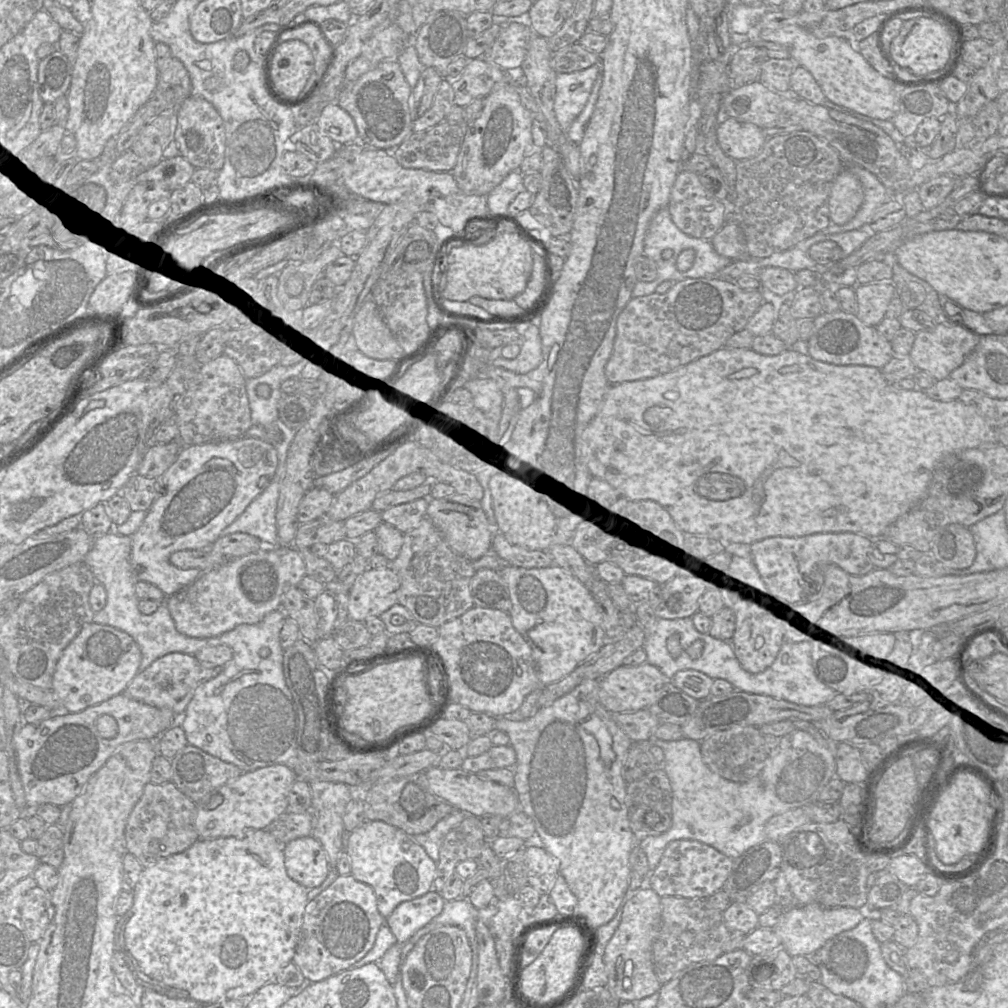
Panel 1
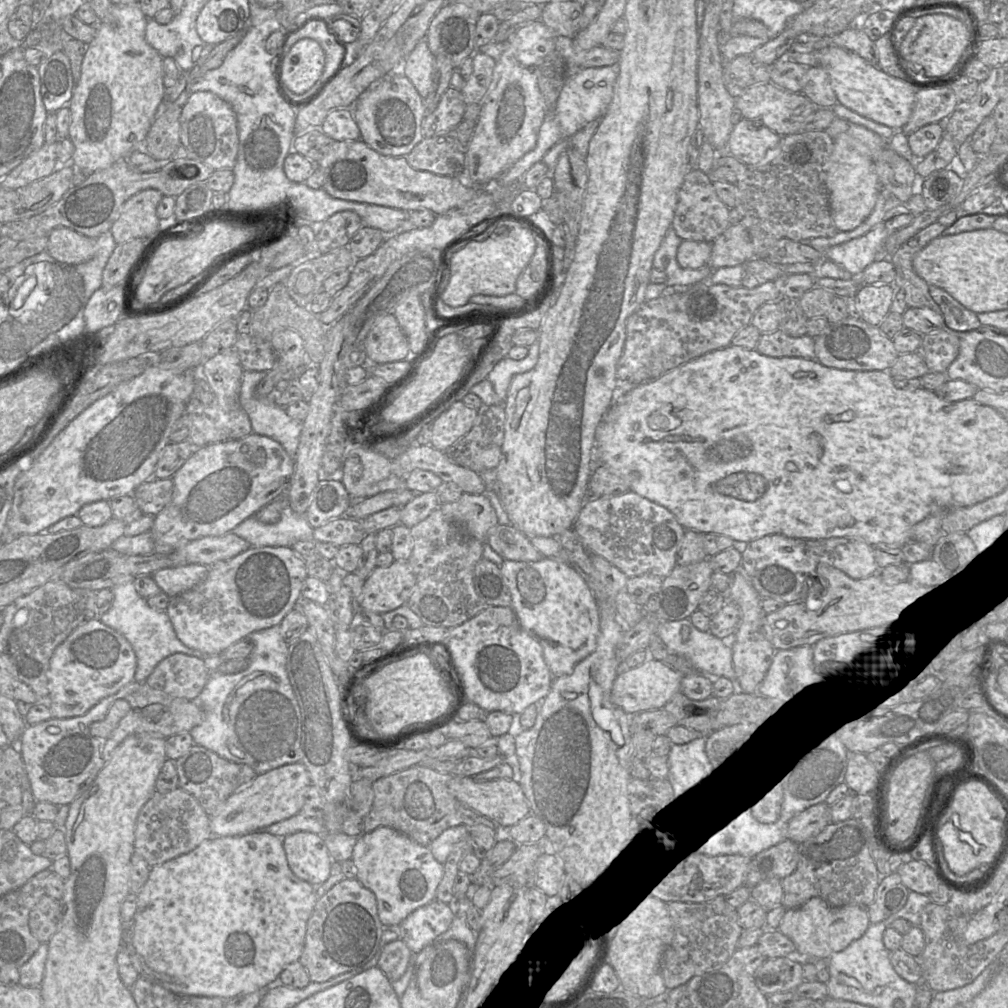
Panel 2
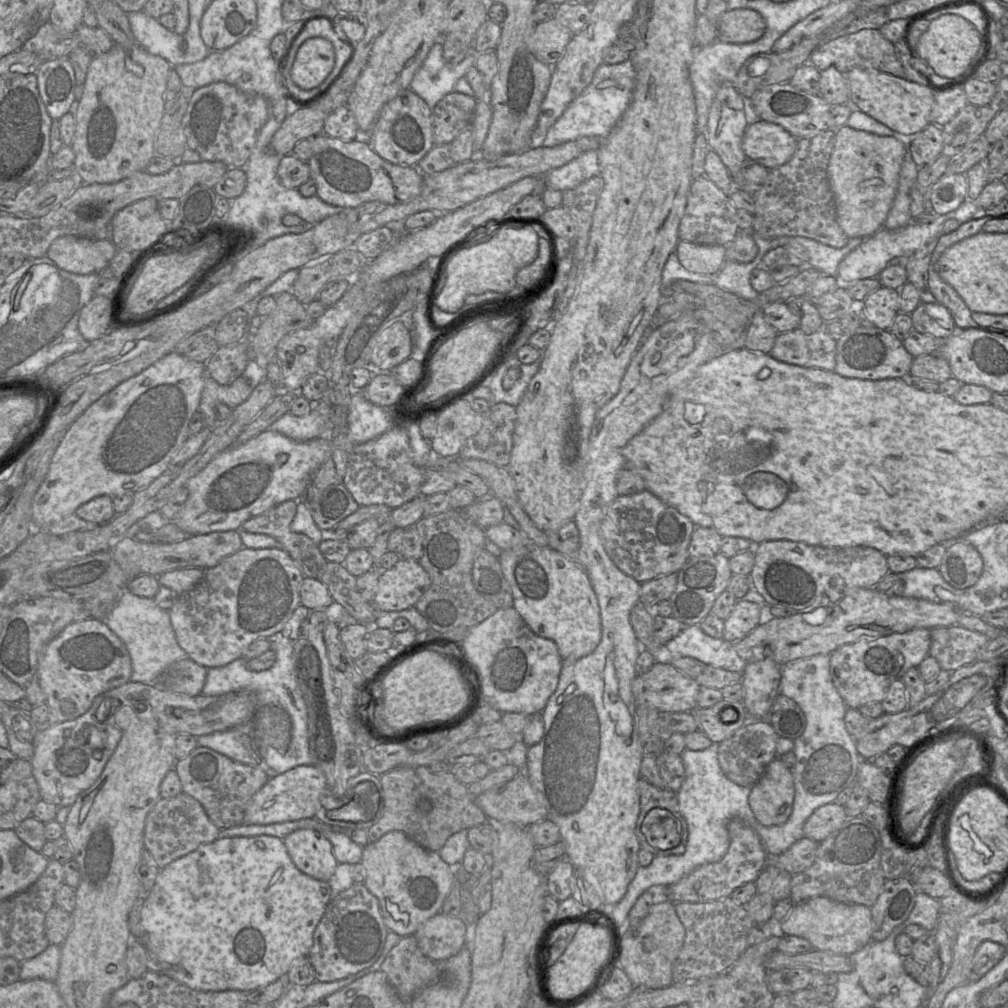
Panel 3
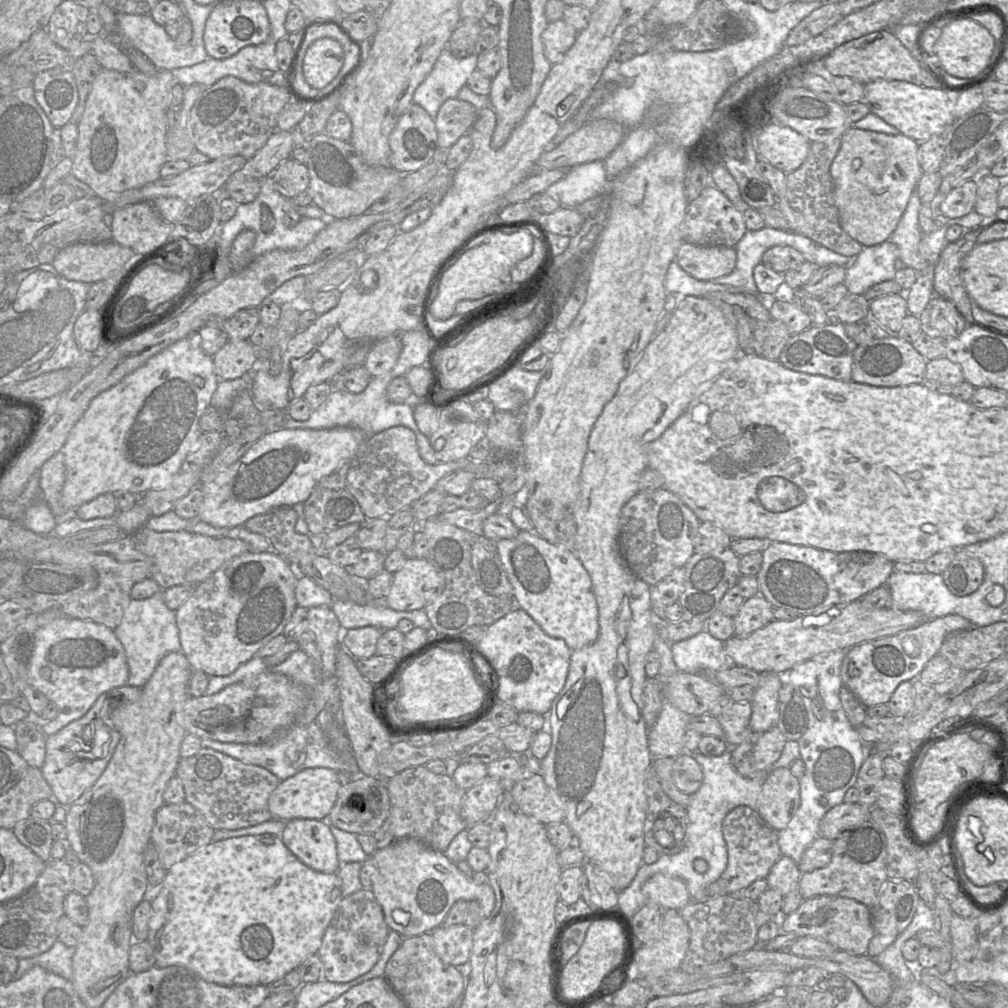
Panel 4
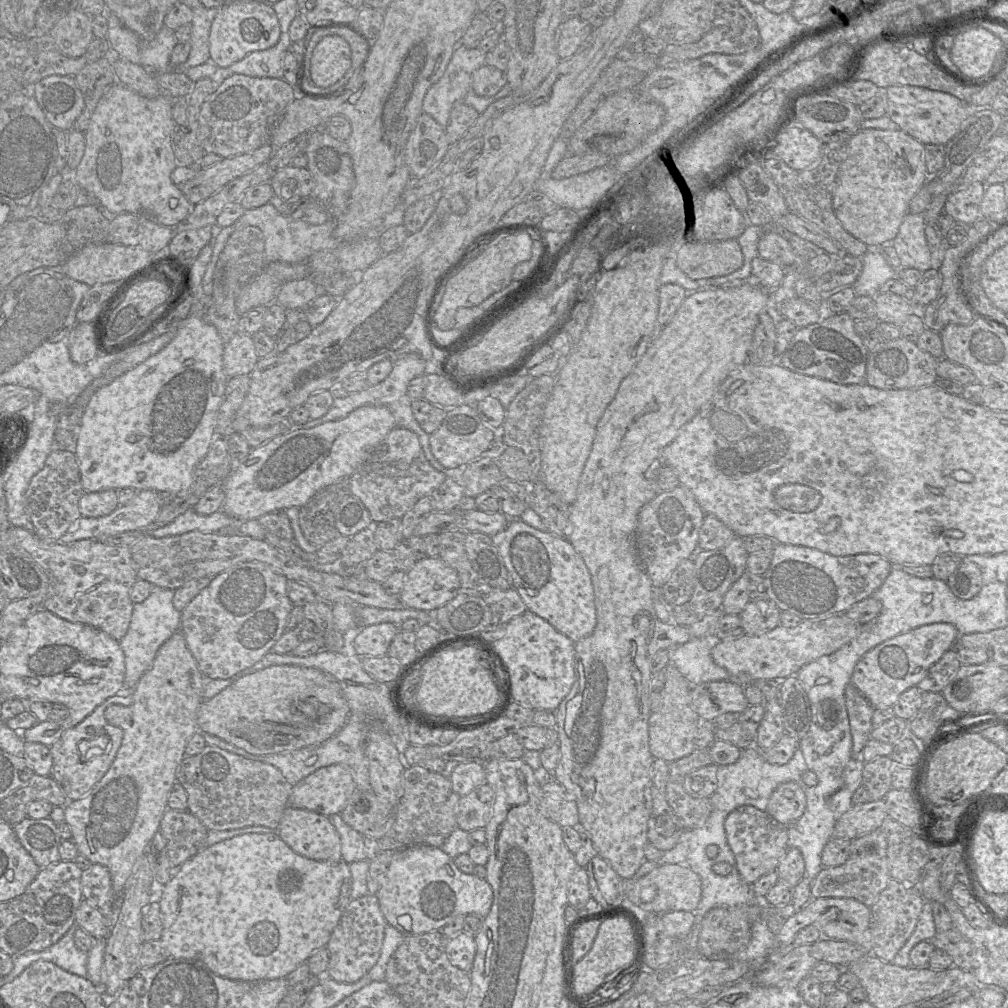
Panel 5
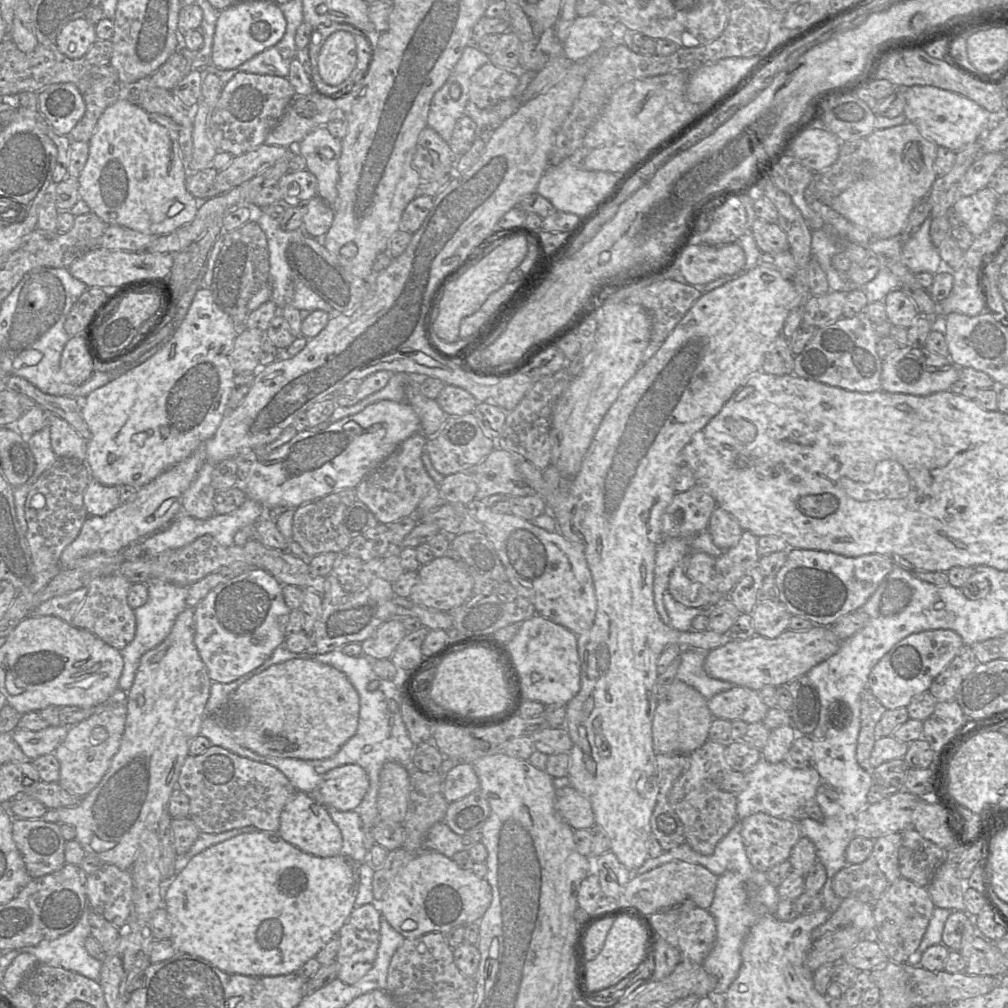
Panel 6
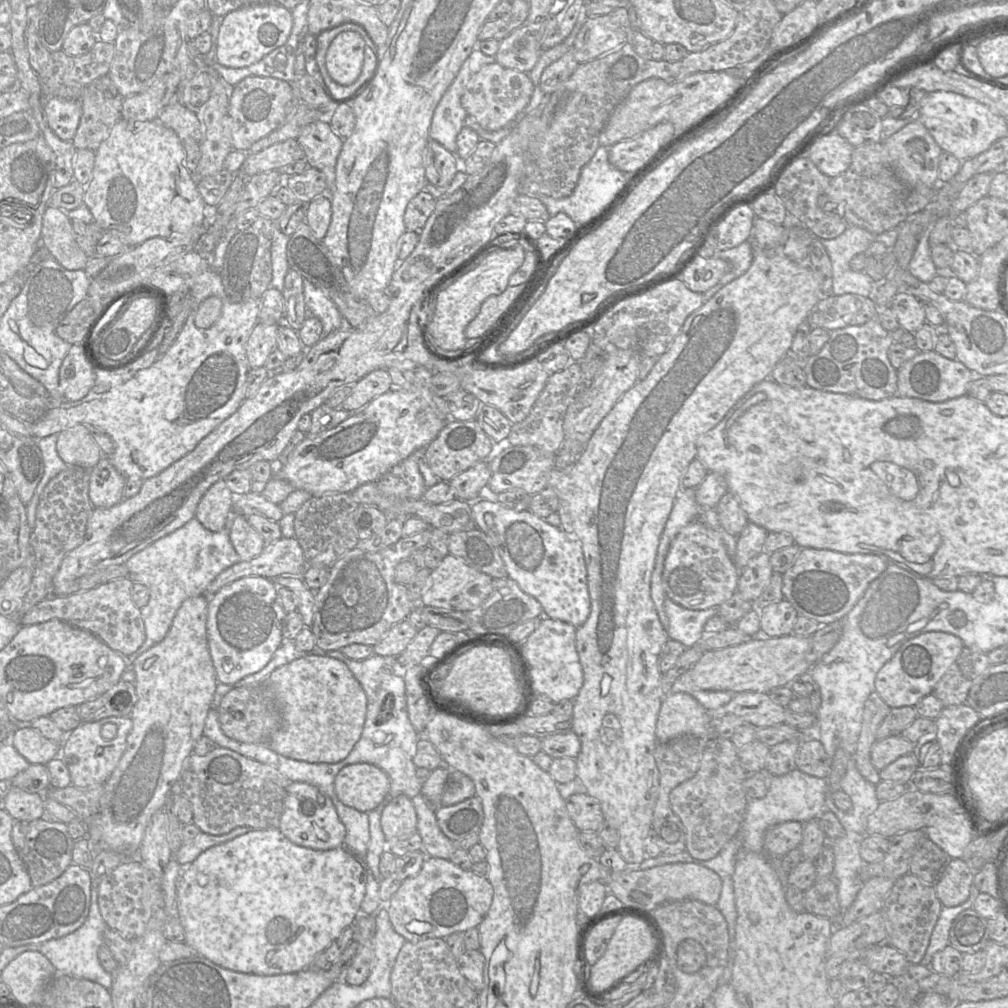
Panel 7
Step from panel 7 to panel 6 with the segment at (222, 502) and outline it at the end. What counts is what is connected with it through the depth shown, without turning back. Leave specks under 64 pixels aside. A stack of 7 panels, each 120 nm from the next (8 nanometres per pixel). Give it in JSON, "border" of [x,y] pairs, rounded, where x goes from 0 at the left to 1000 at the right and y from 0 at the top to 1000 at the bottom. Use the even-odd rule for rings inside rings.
{"border":[[[203,459],[197,466],[194,474],[181,492],[181,508],[197,515],[207,515],[213,511],[212,491],[214,486],[210,483],[211,459]]]}

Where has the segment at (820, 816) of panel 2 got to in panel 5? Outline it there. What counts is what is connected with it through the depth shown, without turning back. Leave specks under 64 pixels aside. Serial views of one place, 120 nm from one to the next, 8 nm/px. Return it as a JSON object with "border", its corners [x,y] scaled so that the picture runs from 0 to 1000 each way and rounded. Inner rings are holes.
{"border":[[[877,793],[846,798],[829,815],[826,829],[848,832],[872,822],[881,811]]]}

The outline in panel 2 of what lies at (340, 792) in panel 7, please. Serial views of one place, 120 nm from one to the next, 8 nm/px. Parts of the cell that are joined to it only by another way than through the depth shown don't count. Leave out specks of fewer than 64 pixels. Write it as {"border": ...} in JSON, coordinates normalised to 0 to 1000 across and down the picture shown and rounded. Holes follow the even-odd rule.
{"border":[[[299,757],[276,761],[255,769],[249,777],[230,788],[208,811],[210,829],[234,829],[255,824],[296,808],[302,797],[303,782],[309,778]]]}

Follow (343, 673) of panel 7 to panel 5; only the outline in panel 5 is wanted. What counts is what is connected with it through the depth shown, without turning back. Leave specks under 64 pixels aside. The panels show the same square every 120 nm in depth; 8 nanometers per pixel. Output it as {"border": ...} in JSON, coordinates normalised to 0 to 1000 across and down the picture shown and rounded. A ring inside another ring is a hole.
{"border":[[[272,660],[242,671],[226,681],[214,690],[207,694],[201,694],[195,706],[195,719],[199,726],[205,726],[215,730],[222,735],[239,742],[251,749],[270,749],[284,745],[296,744],[305,740],[313,739],[323,735],[332,729],[343,717],[347,708],[345,697],[339,688],[336,678],[323,667],[316,664],[293,660]]]}

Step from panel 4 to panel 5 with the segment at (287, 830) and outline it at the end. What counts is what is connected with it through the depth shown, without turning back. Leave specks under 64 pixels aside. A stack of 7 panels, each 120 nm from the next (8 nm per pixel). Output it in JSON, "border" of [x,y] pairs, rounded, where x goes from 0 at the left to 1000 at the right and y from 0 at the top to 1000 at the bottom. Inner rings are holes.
{"border":[[[287,799],[275,827],[292,845],[306,852],[339,854],[337,829],[324,810]]]}

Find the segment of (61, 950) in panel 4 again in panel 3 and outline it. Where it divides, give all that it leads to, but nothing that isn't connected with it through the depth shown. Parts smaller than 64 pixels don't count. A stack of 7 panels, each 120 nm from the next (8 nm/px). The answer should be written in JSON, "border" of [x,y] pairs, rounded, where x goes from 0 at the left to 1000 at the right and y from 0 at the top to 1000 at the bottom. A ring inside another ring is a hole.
{"border":[[[61,938],[48,939],[31,951],[20,955],[19,972],[43,971],[55,974],[60,957]]]}

